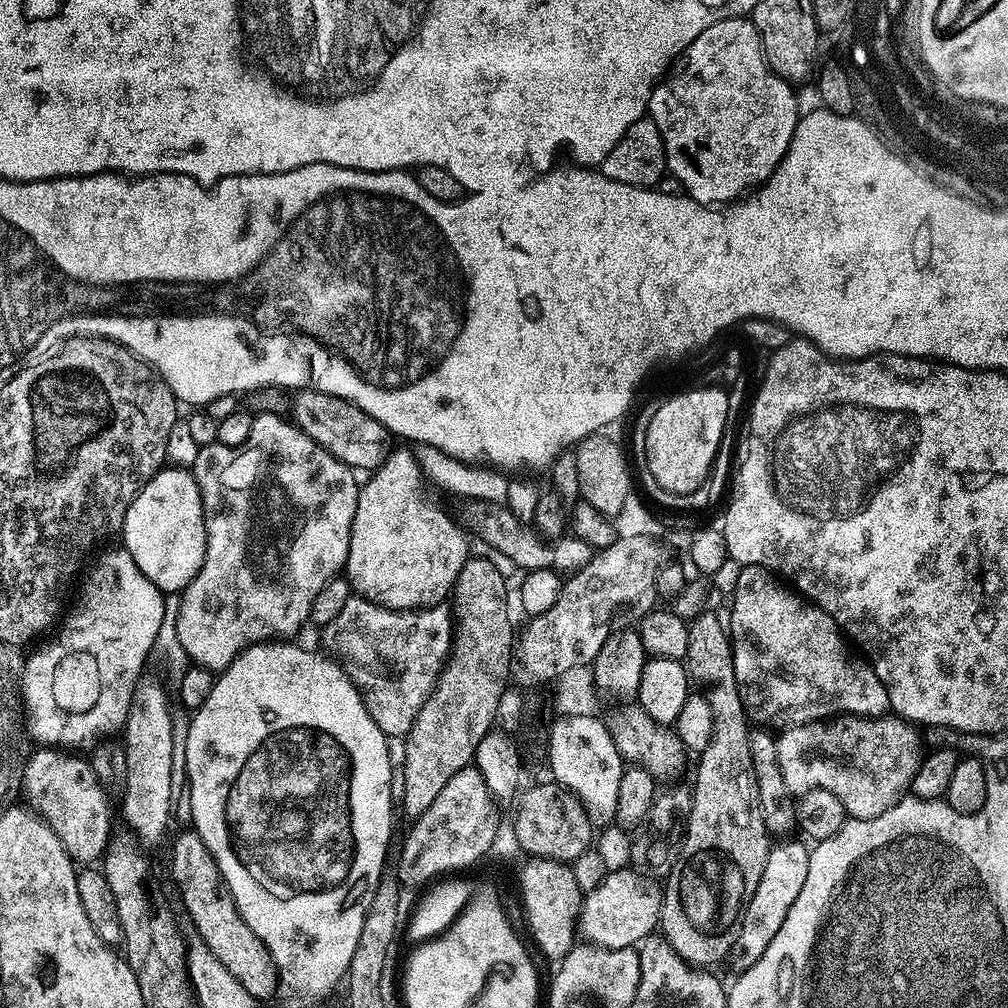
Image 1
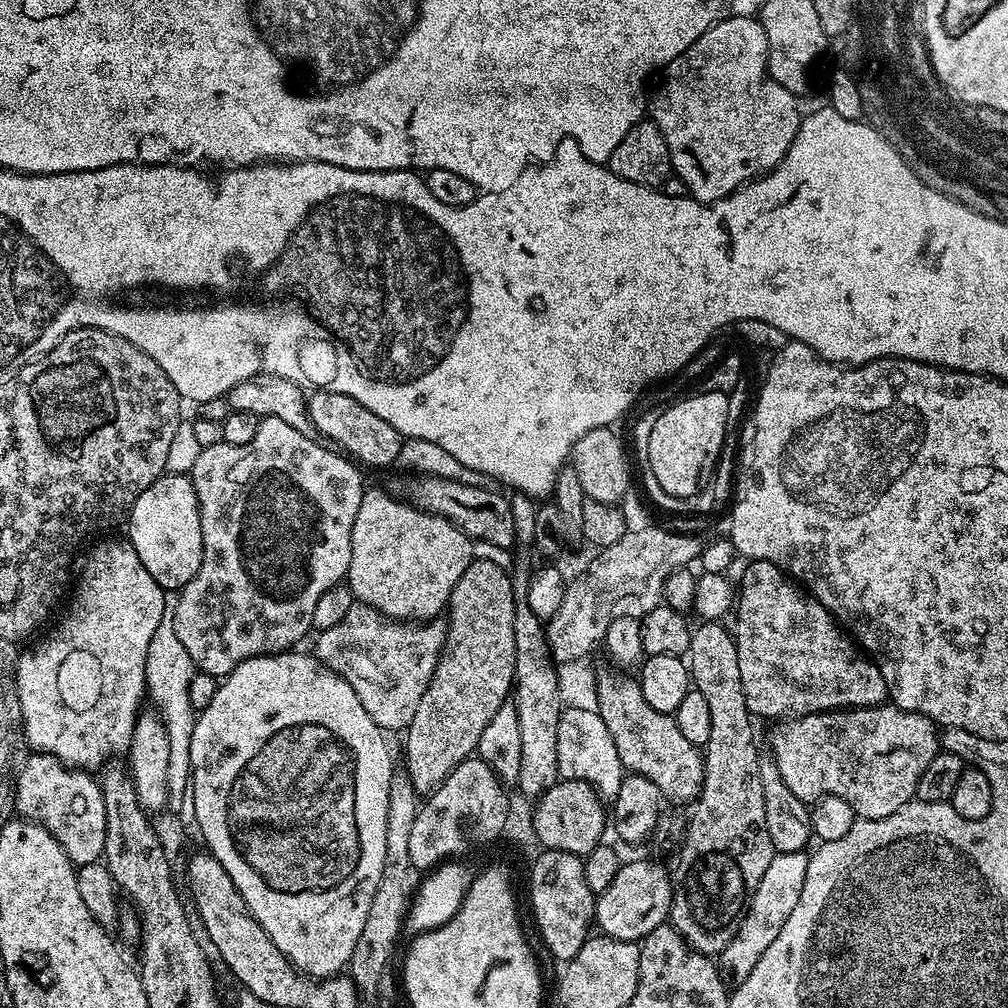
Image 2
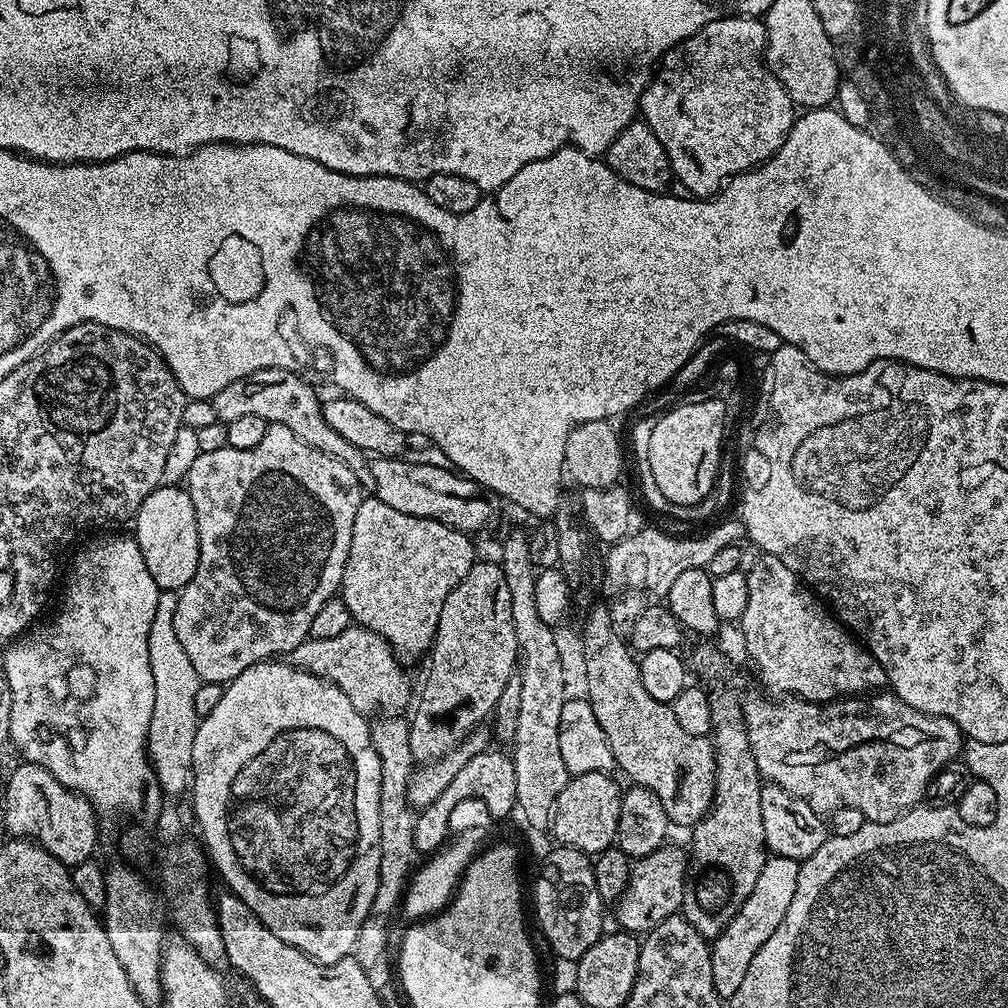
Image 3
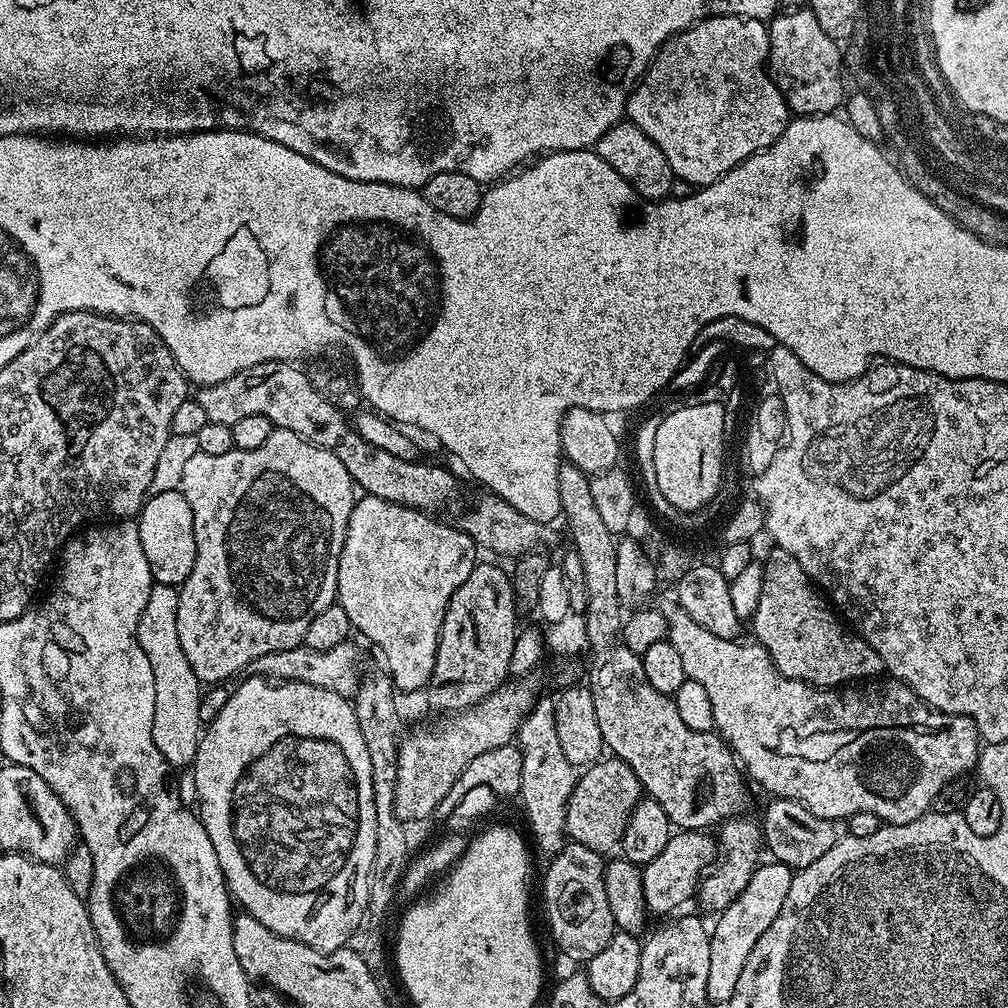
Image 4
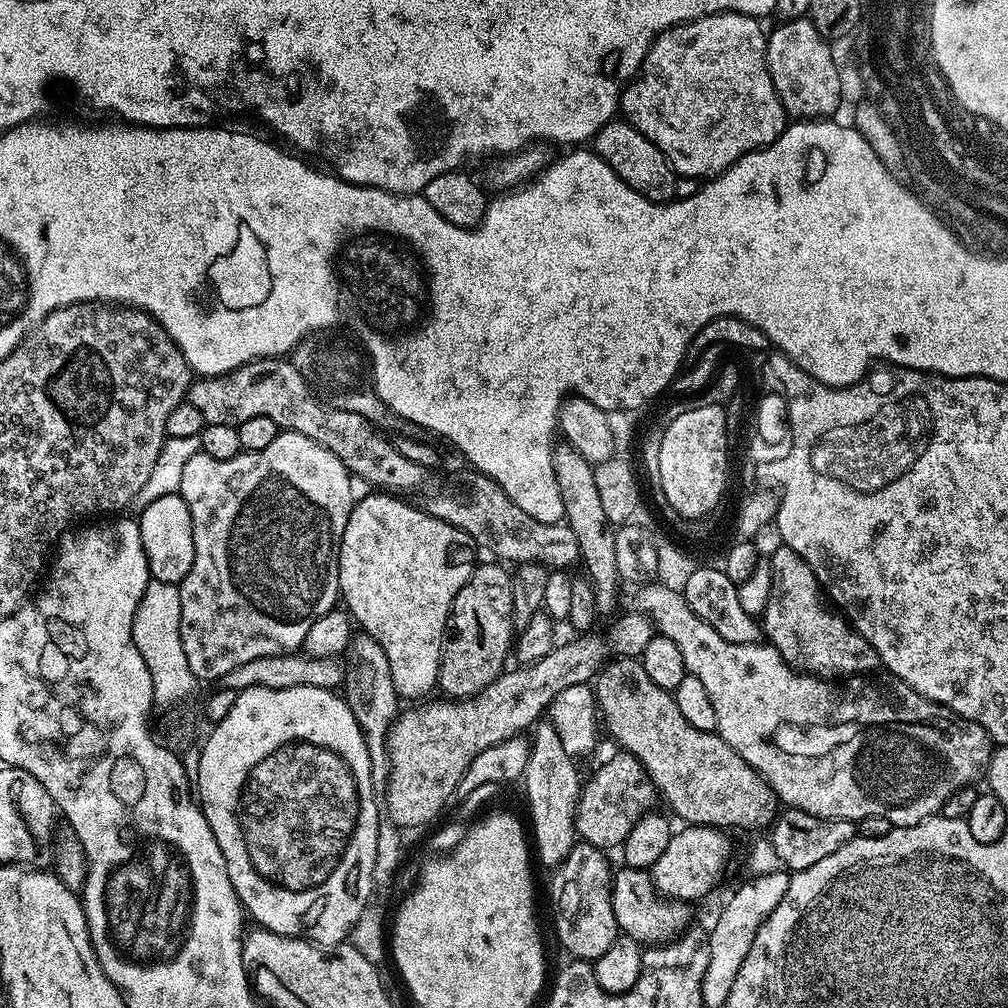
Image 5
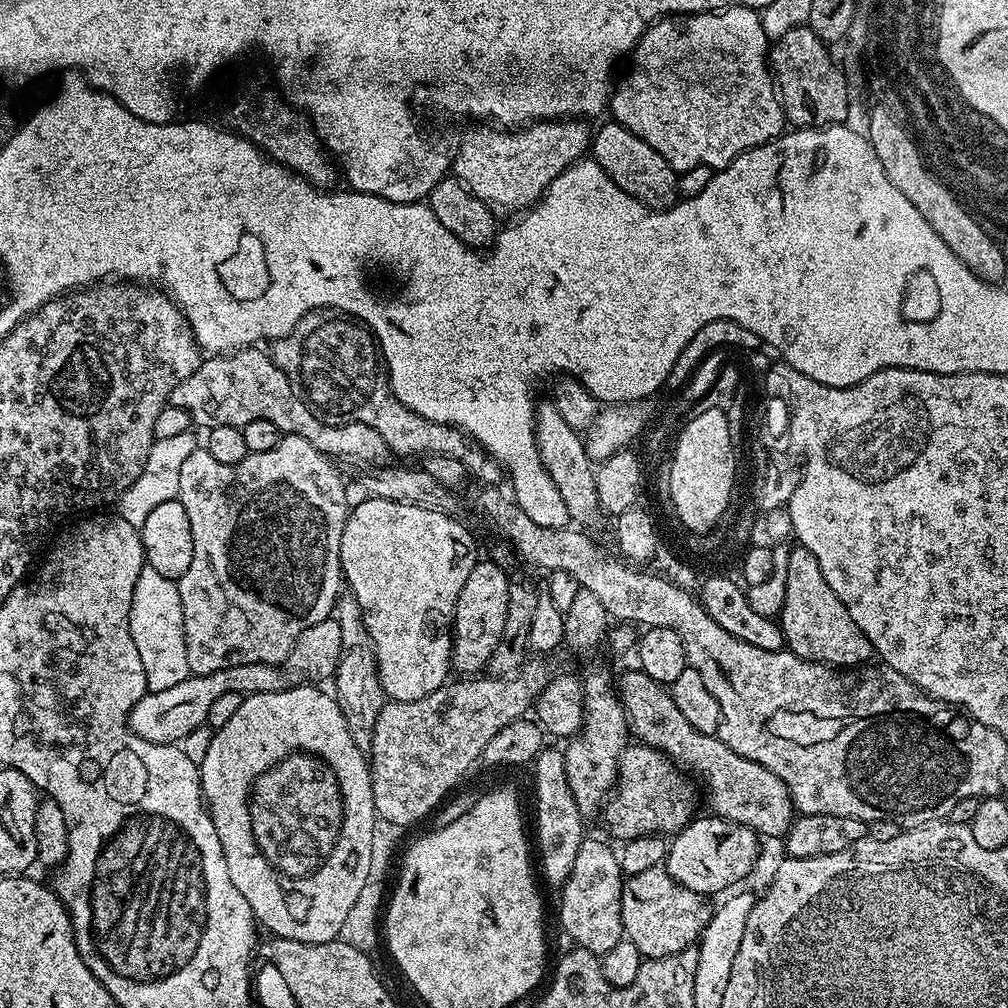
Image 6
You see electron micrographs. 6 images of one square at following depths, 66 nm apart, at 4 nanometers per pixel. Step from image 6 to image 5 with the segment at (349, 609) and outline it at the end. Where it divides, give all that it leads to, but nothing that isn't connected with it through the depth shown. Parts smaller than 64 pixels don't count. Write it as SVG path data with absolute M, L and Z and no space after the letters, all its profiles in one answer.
M363 630L357 631L349 640L346 659L348 665L345 663L342 668L342 695L354 714L354 722L358 722L362 730L362 738L370 754L372 786L380 790L388 781L388 731L398 715L398 697L394 678L390 678L390 662L386 662L382 646L378 646L378 642Z

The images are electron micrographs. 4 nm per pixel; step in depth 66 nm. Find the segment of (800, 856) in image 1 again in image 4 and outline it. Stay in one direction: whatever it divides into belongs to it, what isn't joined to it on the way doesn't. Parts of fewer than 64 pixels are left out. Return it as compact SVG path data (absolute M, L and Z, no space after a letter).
M764 862L746 882L746 890L730 902L725 912L715 917L716 929L710 935L710 974L706 977L706 994L713 1006L726 1006L730 998L734 998L734 989L738 986L738 977L742 975L742 966L746 966L746 958L750 958L750 950L754 950L754 942L762 938L766 930L778 918L778 910L782 910L782 902L786 894L790 894L790 882L793 869L779 862Z

